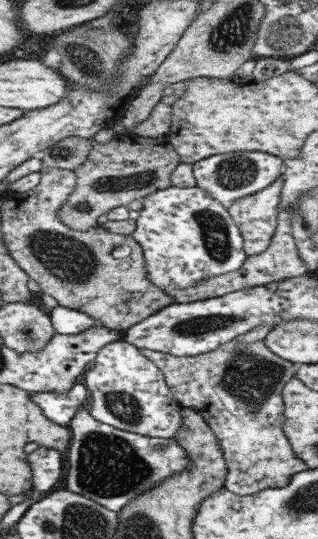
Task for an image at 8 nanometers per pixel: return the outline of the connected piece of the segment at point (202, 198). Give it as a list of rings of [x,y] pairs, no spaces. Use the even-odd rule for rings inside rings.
[[[169,187],[143,198],[136,229],[130,234],[142,248],[147,278],[155,286],[191,288],[204,280],[242,267],[248,254],[228,209],[205,188]]]

